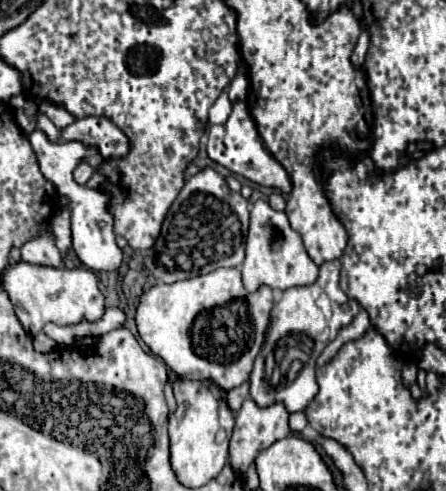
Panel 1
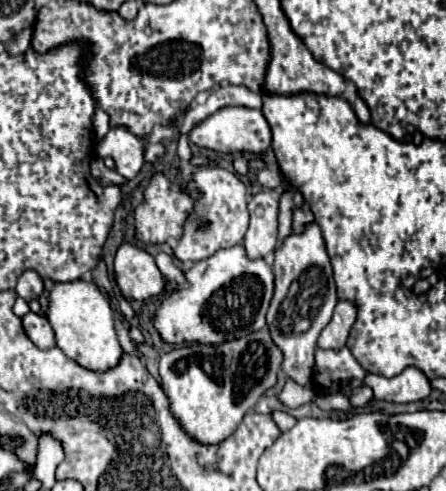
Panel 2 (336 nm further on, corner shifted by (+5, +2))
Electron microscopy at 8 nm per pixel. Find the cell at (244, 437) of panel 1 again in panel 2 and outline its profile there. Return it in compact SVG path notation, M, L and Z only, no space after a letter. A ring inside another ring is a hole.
M287 380L281 394L277 396L281 404L285 404L287 408L299 408L301 404L305 402L311 402L315 400L315 392L311 388L303 388L303 386L297 386L297 382L293 380Z

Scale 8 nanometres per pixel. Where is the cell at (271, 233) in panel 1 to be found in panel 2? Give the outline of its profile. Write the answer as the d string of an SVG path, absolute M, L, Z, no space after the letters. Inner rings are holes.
M263 190L255 194L249 202L251 224L243 238L245 252L251 260L265 258L277 246L277 226L279 226L279 198L283 190Z

